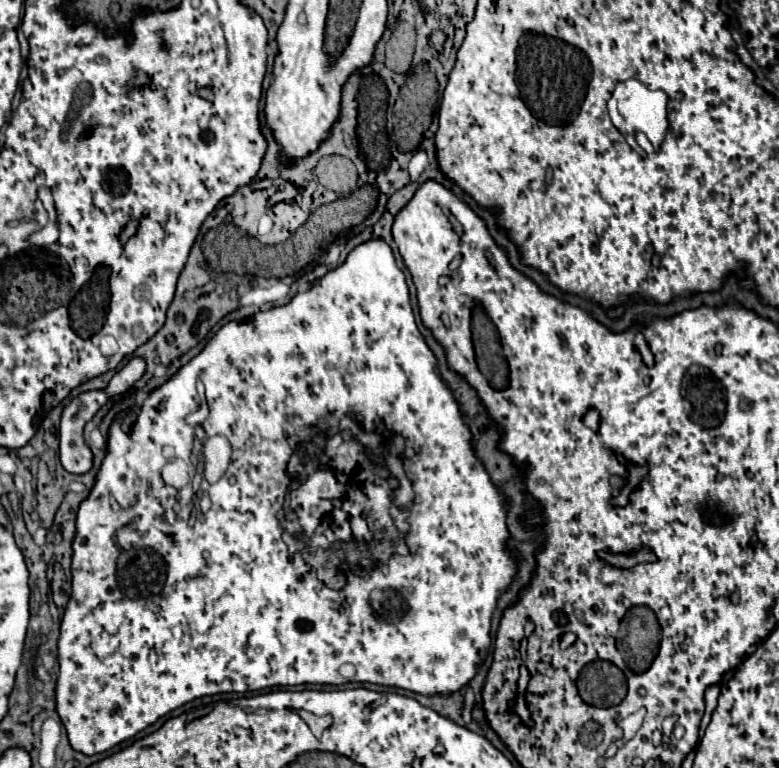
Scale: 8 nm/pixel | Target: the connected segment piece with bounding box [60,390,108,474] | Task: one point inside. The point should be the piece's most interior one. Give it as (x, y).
(75, 455)

